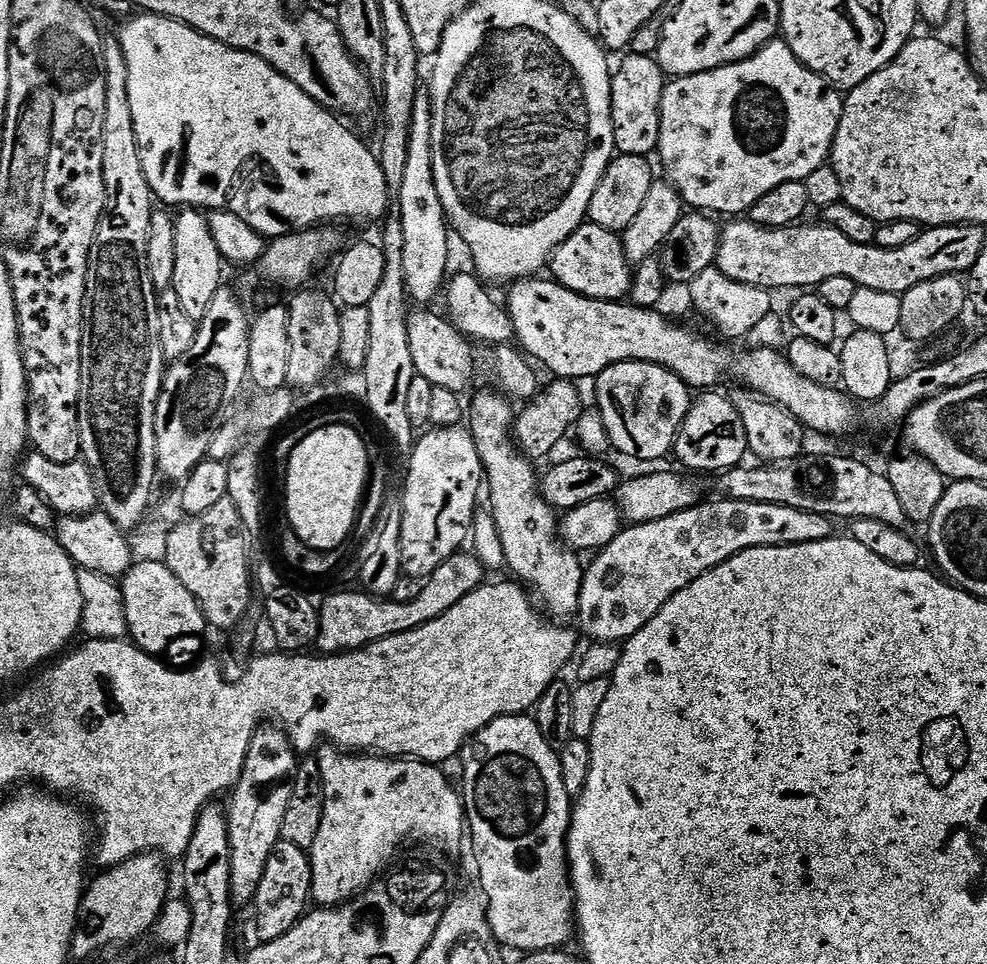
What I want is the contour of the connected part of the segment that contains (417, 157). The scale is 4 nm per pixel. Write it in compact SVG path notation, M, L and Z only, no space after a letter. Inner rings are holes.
M420 91L414 98L414 114L412 115L412 125L410 126L410 150L406 154L406 171L404 177L402 178L402 190L400 191L398 197L398 211L401 214L402 228L404 233L404 257L403 257L403 267L404 267L404 278L406 286L407 297L414 303L414 301L420 303L417 305L428 306L438 294L441 293L443 286L445 285L448 273L446 270L448 268L448 260L450 258L450 246L448 244L448 236L450 237L450 226L447 222L447 216L444 213L444 207L442 206L442 198L438 198L438 186L434 182L434 150L432 149L432 100L428 96L427 91Z

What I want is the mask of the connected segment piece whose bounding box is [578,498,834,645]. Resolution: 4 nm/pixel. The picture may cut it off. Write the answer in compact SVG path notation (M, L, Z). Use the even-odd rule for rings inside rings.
M727 498L719 499L714 501L713 504L701 502L690 510L682 510L678 514L670 514L670 518L658 518L658 522L646 522L645 524L633 524L625 527L606 547L599 549L591 557L591 560L593 559L592 565L589 563L584 569L584 581L580 587L580 610L578 613L578 621L580 620L581 628L579 628L579 631L581 633L584 631L589 636L587 638L589 641L619 645L621 642L630 639L634 634L638 634L638 630L642 630L642 626L646 626L646 622L650 622L650 618L654 618L654 614L658 614L658 610L662 610L662 606L666 606L666 602L670 602L670 598L674 594L678 594L683 588L690 586L690 582L694 582L702 574L709 572L714 566L734 558L746 550L830 540L834 535L834 529L832 529L833 521L822 514L810 514L810 510L794 510L790 506L774 506L773 504L763 504L762 502L746 502L745 500L729 500Z

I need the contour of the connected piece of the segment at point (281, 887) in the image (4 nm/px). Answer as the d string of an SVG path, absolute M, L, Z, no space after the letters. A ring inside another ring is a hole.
M281 840L270 854L270 862L266 862L262 882L258 882L254 901L257 936L255 939L263 942L282 938L282 934L289 932L309 911L311 894L312 862L309 853L303 848L290 846L290 842Z

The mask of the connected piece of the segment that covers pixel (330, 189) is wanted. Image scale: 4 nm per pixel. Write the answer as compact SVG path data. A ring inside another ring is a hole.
M136 14L136 15L133 15L133 16L132 16L132 17L131 17L131 18L128 18L128 19L125 19L125 20L124 20L124 21L123 21L123 23L121 23L121 24L124 24L124 23L125 23L125 24L124 24L124 25L122 25L122 26L121 26L121 28L120 28L120 44L119 44L119 43L118 43L118 51L120 51L120 53L121 53L121 54L123 54L123 56L124 56L124 57L125 57L125 58L126 58L126 70L127 70L127 71L128 71L128 85L129 85L129 86L130 86L130 111L131 111L131 112L133 112L133 114L134 114L134 134L135 134L135 135L136 135L136 137L137 137L137 138L138 138L138 150L139 150L139 151L140 151L140 157L141 157L141 158L142 158L142 170L143 170L143 171L144 171L144 173L145 173L145 174L146 174L146 182L147 182L147 183L148 183L148 184L149 184L149 186L150 186L150 187L152 187L152 194L153 194L153 197L155 197L155 199L156 199L156 200L157 200L157 201L159 201L159 203L160 203L160 200L161 200L161 202L162 202L162 203L164 203L164 204L161 204L161 205L164 205L164 206L172 206L172 205L168 205L168 204L180 204L180 205L176 205L176 206L187 206L187 207L188 207L188 208L189 208L189 209L192 209L192 210L211 210L211 209L216 209L216 210L218 210L218 211L229 211L229 212L230 212L230 214L238 214L238 218L242 218L242 222L246 222L246 223L247 223L247 224L249 224L249 226L251 226L251 228L253 228L253 229L254 229L254 230L258 230L258 234L259 234L259 235L260 235L260 236L263 236L263 237L265 237L265 238L275 238L275 237L278 237L278 236L288 236L288 235L290 235L290 234L291 234L291 232L303 232L303 231L304 231L304 229L306 229L306 228L315 228L315 227L317 227L317 226L324 226L324 225L327 225L327 224L328 224L328 223L329 223L329 222L336 222L336 221L332 221L332 220L357 220L357 222L358 222L358 223L360 223L360 224L368 224L368 223L370 223L370 222L371 222L371 220L377 220L377 222L380 222L380 221L383 221L383 220L384 220L384 218L385 218L385 216L386 216L386 215L387 215L387 213L388 213L388 212L389 212L389 211L390 211L390 205L388 205L388 203L390 203L390 197L389 197L389 195L388 195L388 187L387 187L387 186L386 186L386 178L385 178L385 177L384 177L384 175L383 175L383 174L382 174L382 166L381 166L381 165L380 165L380 161L379 161L379 159L378 159L378 156L377 156L377 153L376 153L376 152L375 152L375 151L373 151L373 149L372 149L372 152L371 152L371 150L370 150L370 149L368 149L368 148L367 148L367 146L366 146L366 145L364 145L364 144L363 144L363 142L362 142L362 141L360 141L360 140L359 140L359 138L358 138L358 137L356 137L356 136L355 136L355 134L354 134L354 133L352 133L352 132L351 132L351 130L350 130L350 129L348 129L348 128L347 128L347 126L346 126L346 125L344 125L344 124L340 124L340 120L341 120L341 117L340 117L340 116L339 116L339 115L337 115L337 113L335 113L335 112L333 112L333 111L331 111L331 110L329 110L329 109L326 109L326 108L324 108L324 107L323 107L323 106L322 106L322 105L321 105L321 104L319 104L319 103L318 103L318 102L314 102L314 98L310 98L310 94L306 94L306 90L302 90L302 89L301 89L301 88L299 88L299 87L298 87L298 86L294 86L294 82L290 82L290 78L286 78L286 77L285 77L285 76L283 76L283 74L281 74L281 72L279 72L279 71L278 71L278 70L274 70L274 66L270 66L270 62L266 62L266 61L265 61L265 60L263 60L263 59L262 59L262 58L258 58L258 57L257 57L257 56L255 56L255 55L254 55L254 54L250 54L250 53L249 53L249 52L243 52L243 51L242 51L242 50L238 50L238 49L237 49L237 48L231 48L231 47L230 47L230 46L226 46L226 45L225 45L225 44L223 44L223 43L222 43L222 42L218 42L218 41L217 41L217 40L215 40L215 39L214 39L214 38L210 38L210 37L209 37L209 36L207 36L207 35L206 35L206 34L202 34L202 33L201 33L201 32L199 32L199 31L198 31L198 30L194 30L194 29L193 29L193 28L191 28L191 27L190 27L190 26L186 26L186 25L185 25L185 24L183 24L183 23L182 23L182 22L178 22L178 21L177 21L177 20L171 20L171 19L170 19L170 18L166 18L166 17L165 17L165 16L153 16L153 15L151 15L151 14Z

